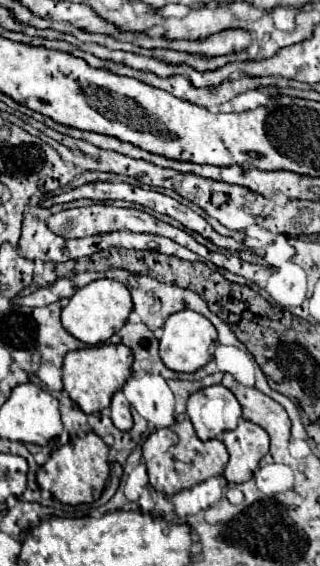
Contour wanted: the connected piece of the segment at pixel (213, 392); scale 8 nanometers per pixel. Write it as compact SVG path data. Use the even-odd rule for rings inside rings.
M215 384L189 396L187 414L201 440L221 440L225 430L233 430L237 426L241 418L241 404L229 388Z

